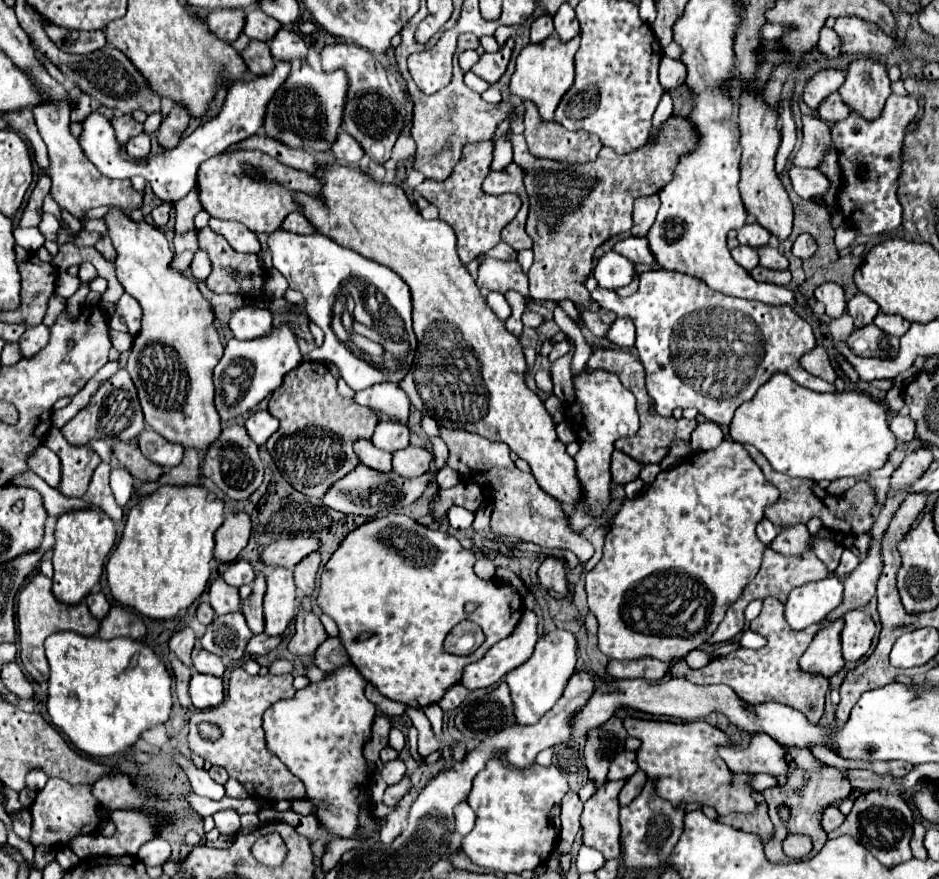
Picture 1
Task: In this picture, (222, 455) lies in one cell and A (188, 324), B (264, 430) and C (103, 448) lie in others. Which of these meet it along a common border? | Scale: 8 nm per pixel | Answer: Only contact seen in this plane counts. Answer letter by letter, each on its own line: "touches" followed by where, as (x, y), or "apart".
A: touches (213, 440)
B: touches (250, 436)
C: apart

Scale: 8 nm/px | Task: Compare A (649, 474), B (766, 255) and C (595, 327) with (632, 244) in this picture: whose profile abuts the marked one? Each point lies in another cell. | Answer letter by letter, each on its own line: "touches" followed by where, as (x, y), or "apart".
A: apart
B: apart
C: apart

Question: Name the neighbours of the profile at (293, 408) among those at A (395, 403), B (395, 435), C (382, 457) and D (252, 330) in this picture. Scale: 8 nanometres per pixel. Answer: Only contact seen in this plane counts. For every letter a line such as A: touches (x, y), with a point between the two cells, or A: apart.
A: touches (364, 405)
B: touches (374, 429)
C: touches (353, 448)
D: apart

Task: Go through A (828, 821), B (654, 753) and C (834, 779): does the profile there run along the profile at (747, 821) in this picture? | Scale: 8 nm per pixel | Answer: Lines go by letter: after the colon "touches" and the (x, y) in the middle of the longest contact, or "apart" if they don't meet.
A: apart
B: touches (744, 812)
C: touches (771, 835)

